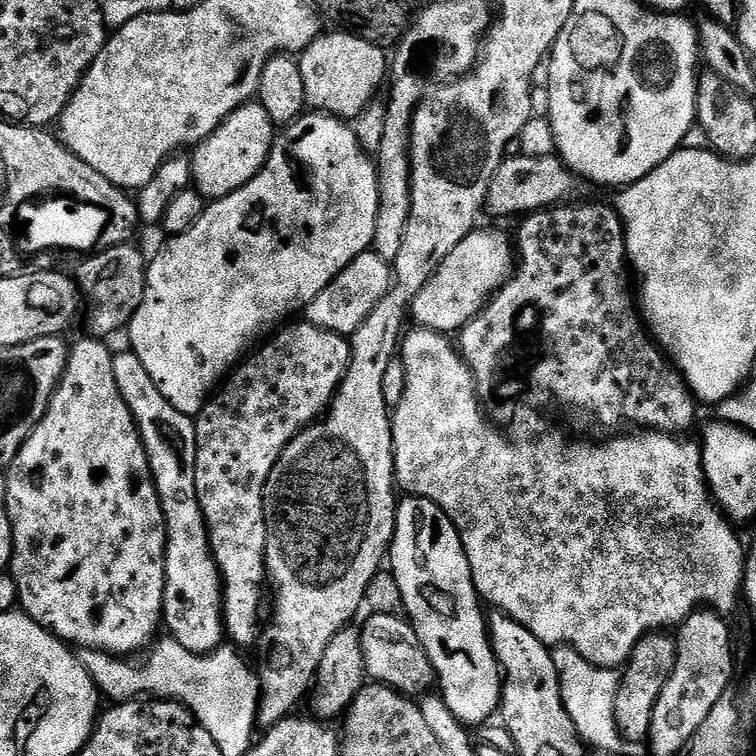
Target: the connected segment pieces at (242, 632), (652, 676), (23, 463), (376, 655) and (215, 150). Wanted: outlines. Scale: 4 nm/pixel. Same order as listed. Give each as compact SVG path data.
M307 322L291 324L281 327L267 341L269 344L265 348L257 347L223 381L219 391L209 399L204 409L194 418L196 425L194 486L198 492L198 502L204 515L204 525L208 528L208 541L212 547L212 556L216 559L224 589L224 631L227 639L240 650L245 650L244 648L250 647L251 644L255 645L262 631L260 607L263 604L265 607L266 604L266 596L264 600L264 588L266 589L264 487L266 478L270 478L270 470L274 462L278 462L284 447L302 429L323 417L328 405L332 403L332 397L340 389L340 383L352 357L351 343L338 333L327 332L325 328L320 328L317 324Z
M663 631L643 636L634 646L620 672L618 698L614 698L614 718L621 736L629 744L647 741L650 730L650 718L654 714L654 706L658 702L658 694L662 694L662 686L666 686L666 678L676 655L676 642L671 635Z
M87 338L71 345L60 385L48 403L44 417L36 429L26 438L18 450L14 462L6 469L6 506L12 527L12 562L10 575L16 584L19 607L25 616L29 616L38 626L57 636L69 646L89 652L107 652L121 658L131 657L132 652L143 653L157 639L162 628L164 611L164 515L160 509L160 499L152 482L152 472L148 469L148 459L140 432L136 429L132 415L114 382L112 366L113 349L108 349L103 339Z
M371 613L367 618L368 620L359 629L360 646L367 677L375 683L385 684L395 689L401 695L406 695L410 698L427 693L431 689L429 688L430 684L432 683L433 685L435 681L435 672L429 665L428 656L418 642L417 634L411 623L401 615L378 615Z
M258 102L243 104L221 122L212 136L195 145L191 153L192 184L208 202L234 194L234 190L246 186L250 178L259 174L272 152L273 143L274 125L264 107Z

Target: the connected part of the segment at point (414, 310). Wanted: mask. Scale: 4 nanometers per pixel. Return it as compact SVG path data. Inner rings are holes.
M483 226L477 227L469 236L462 238L450 254L438 266L438 270L432 273L430 282L422 286L415 296L410 300L410 316L416 319L415 323L422 328L428 328L431 332L442 332L445 334L459 333L460 329L467 326L476 315L484 309L490 297L496 289L508 279L514 268L514 244L511 239L508 240L500 232L491 232Z

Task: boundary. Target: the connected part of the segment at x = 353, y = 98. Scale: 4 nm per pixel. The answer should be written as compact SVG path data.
M332 30L327 34L316 37L305 52L299 53L300 69L302 70L302 83L306 86L306 105L309 109L320 114L335 116L337 120L345 122L355 121L377 99L380 87L385 87L386 77L390 72L390 60L385 49L366 42L360 36L347 30Z

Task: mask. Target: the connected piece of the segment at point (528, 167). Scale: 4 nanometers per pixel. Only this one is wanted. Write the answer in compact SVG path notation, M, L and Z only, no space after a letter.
M523 154L509 155L498 166L484 199L484 208L492 216L516 216L547 210L559 205L572 192L574 174L559 155L530 158Z

